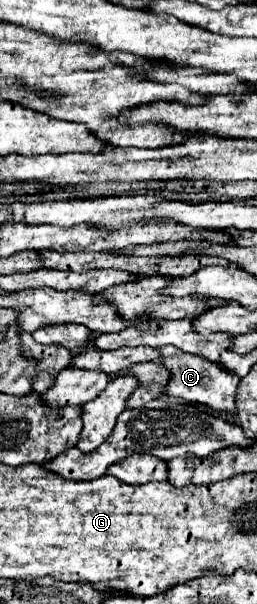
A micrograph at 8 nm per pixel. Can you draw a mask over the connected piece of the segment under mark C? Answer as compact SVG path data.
M162 347L158 349L160 353L160 363L162 367L166 367L170 371L170 381L164 389L164 395L170 397L178 397L184 403L190 405L208 405L214 411L226 411L236 415L236 385L240 381L240 377L232 371L228 371L224 365L216 365L212 361L204 361L202 357L192 357L190 353L184 353L180 349L172 349L172 347Z

